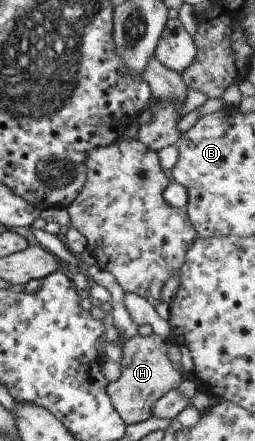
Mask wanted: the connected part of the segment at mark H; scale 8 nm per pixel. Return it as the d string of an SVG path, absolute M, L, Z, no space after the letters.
M152 333L147 337L136 334L124 339L120 343L120 350L122 357L118 364L121 365L121 373L116 381L107 384L106 394L121 419L126 425L130 425L150 417L152 404L169 390L175 389L182 382L183 375L181 368L174 368L174 364L168 360L168 339L158 334Z

